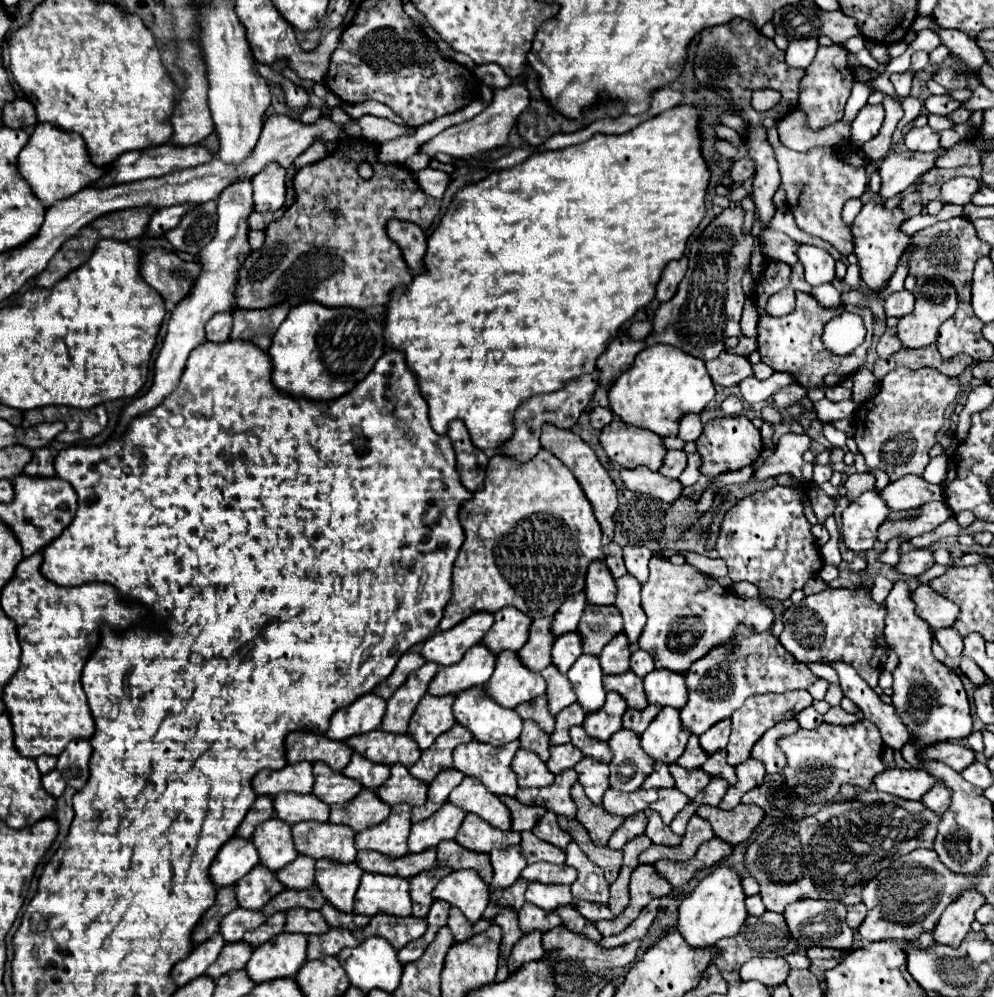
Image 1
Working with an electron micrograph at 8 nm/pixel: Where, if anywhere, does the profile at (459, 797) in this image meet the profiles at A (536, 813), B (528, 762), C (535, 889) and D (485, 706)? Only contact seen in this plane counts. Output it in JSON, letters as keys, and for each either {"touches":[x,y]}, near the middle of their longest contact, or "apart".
{"A":{"touches":[508,811]},"B":"apart","C":"apart","D":"apart"}

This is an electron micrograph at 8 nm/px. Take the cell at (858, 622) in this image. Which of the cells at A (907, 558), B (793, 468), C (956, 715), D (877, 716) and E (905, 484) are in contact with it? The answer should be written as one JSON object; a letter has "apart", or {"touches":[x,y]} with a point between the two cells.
{"A":"apart","B":"apart","C":{"touches":[884,626]},"D":{"touches":[855,671]},"E":"apart"}

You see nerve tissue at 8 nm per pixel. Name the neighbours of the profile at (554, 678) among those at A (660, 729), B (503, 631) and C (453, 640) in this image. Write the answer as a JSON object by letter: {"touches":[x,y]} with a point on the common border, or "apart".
{"A":"apart","B":"apart","C":"apart"}

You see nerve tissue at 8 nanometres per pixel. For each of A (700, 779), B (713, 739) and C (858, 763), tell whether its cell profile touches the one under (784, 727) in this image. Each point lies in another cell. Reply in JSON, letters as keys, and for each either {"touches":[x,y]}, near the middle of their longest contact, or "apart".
{"A":"apart","B":"apart","C":{"touches":[783,751]}}

